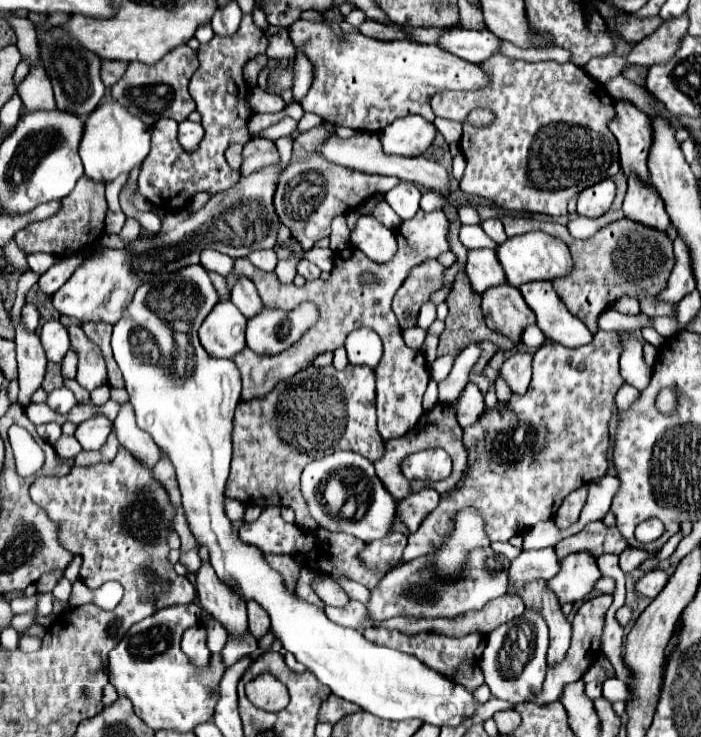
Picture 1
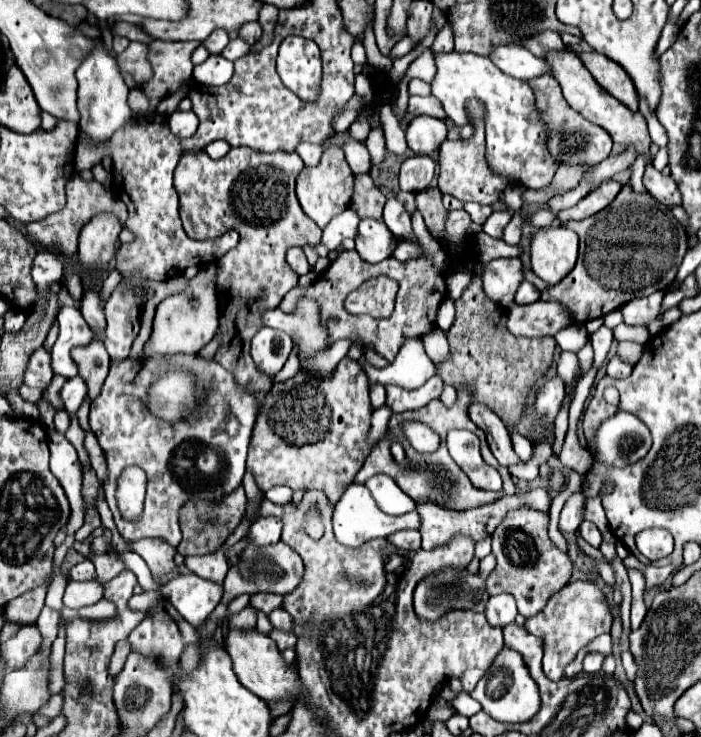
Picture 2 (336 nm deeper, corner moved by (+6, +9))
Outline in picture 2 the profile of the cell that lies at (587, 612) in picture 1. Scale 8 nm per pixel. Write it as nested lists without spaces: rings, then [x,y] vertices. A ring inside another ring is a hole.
[[[570,582],[562,592],[556,592],[546,608],[526,620],[526,628],[530,634],[536,634],[544,640],[544,674],[550,680],[564,678],[564,668],[574,660],[576,652],[590,644],[596,636],[610,632],[612,614],[610,606],[602,594],[602,590],[592,582]]]

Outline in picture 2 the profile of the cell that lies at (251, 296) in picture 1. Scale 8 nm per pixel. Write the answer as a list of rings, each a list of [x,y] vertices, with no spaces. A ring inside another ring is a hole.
[[[302,298],[296,304],[296,312],[282,312],[280,308],[268,310],[264,314],[264,324],[276,330],[284,330],[294,346],[296,346],[296,354],[300,360],[300,370],[318,376],[320,380],[330,380],[332,372],[322,372],[316,368],[304,368],[302,362],[304,360],[312,360],[318,352],[324,352],[330,348],[330,336],[326,332],[326,328],[320,322],[320,306],[316,300],[312,298]]]

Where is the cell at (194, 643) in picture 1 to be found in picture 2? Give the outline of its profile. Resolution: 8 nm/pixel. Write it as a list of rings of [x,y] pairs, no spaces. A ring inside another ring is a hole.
[[[178,574],[160,586],[162,596],[192,624],[202,624],[222,598],[222,584],[196,574]]]

